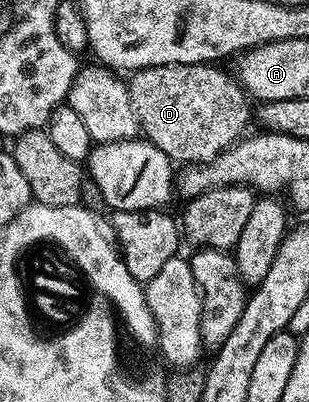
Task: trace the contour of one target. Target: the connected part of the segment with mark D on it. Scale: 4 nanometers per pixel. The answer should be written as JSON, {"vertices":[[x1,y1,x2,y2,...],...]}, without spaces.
{"vertices":[[199,63,197,65,157,65,151,69,137,70,137,72,131,76,134,78,129,78,128,88,130,90,130,98,132,99,134,114,138,120,138,128,144,134,145,140,151,141,157,149,164,151,164,155,169,157,171,162,194,161,190,163,204,163,208,160,213,160,215,155,221,153,223,149,229,149,235,141,243,136,242,128,245,127,246,119,248,117,246,111,246,101,248,102,247,94,231,74,229,77,228,74,221,73,218,68,219,66,214,63]]}

